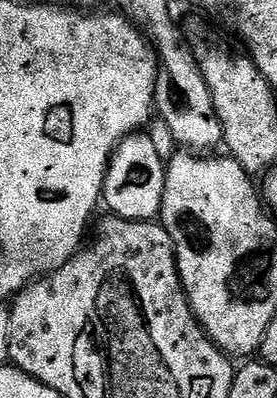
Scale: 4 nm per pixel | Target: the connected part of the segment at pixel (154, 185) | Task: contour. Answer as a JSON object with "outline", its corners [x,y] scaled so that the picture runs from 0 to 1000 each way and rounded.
{"outline":[[[531,334],[458,339],[401,387],[386,407],[386,442],[372,457],[368,508],[397,538],[480,555],[560,555],[578,548],[574,528],[596,485],[603,425],[596,399],[574,392],[574,369]]]}

